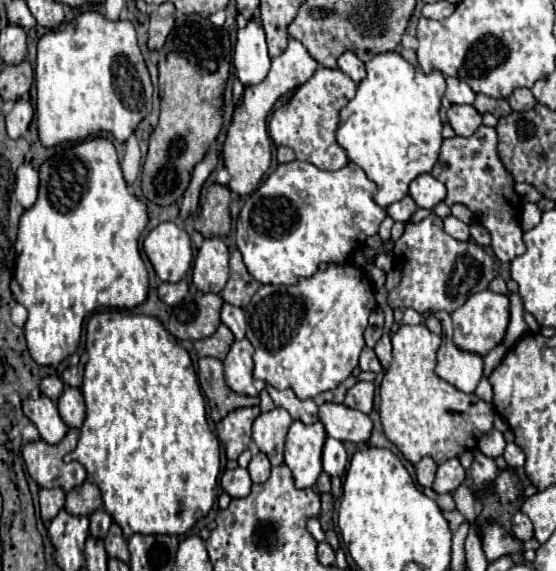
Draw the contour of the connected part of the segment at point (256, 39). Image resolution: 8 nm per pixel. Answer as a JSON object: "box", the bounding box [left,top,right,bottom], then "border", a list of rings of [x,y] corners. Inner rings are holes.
{"box":[233,18,271,86],"border":[[[251,18],[243,28],[237,26],[237,42],[233,50],[235,74],[243,86],[261,82],[271,66],[263,26]]]}

